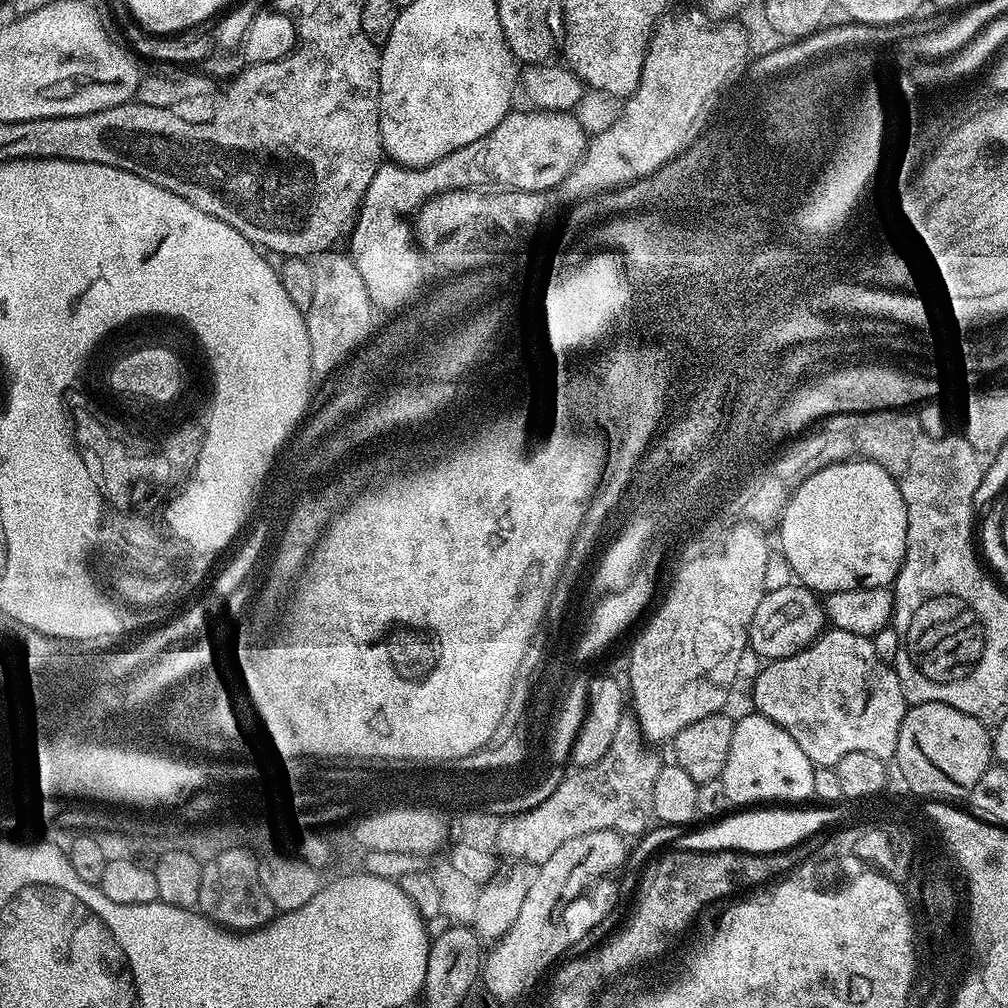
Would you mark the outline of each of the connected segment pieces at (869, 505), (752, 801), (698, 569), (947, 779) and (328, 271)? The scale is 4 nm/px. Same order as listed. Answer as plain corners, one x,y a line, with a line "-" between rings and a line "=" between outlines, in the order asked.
849,461
843,464
829,465
820,468
815,474
800,480
800,486
785,506
782,515
778,520
778,535
780,534
779,551
783,553
786,562
792,567
793,577
803,587
812,589
817,594
827,594
830,592
846,592
848,590
858,590
859,588
887,588
895,581
900,573
900,567
904,564
904,555
910,550
908,543
908,515
906,506
902,502
902,494
898,494
898,486
882,466
878,466
872,461
=
759,714
744,716
741,720
737,719
732,726
732,737
730,746
726,754
724,769
720,771
719,782
722,790
726,790
726,798
729,805
732,806
760,806
765,802
763,800
772,800
768,802
804,802
812,796
814,790
814,766
806,754
802,754
802,746
782,730
770,718
=
752,536
752,540
740,540
740,544
732,544
732,552
724,556
724,560
696,560
696,564
688,564
688,568
675,569
676,577
672,580
672,589
664,596
664,601
660,604
660,609
652,616
652,621
640,632
640,637
632,644
632,657
628,660
628,676
632,679
630,684
630,696
636,699
636,709
634,714
640,721
640,727
644,729
649,737
665,736
671,738
678,730
690,726
690,722
698,722
698,718
715,716
721,711
720,708
728,700
728,691
732,688
732,683
736,680
736,675
740,672
740,659
744,656
744,648
749,647
748,624
754,618
754,610
758,610
758,602
764,597
765,589
763,579
766,575
767,560
769,551
764,548
765,541
=
942,702
913,704
898,730
894,765
912,779
912,788
924,798
963,797
994,762
994,736
989,725
=
329,249
311,259
314,270
313,299
304,315
310,339
311,366
317,375
332,371
356,346
361,347
374,330
374,305
355,261

